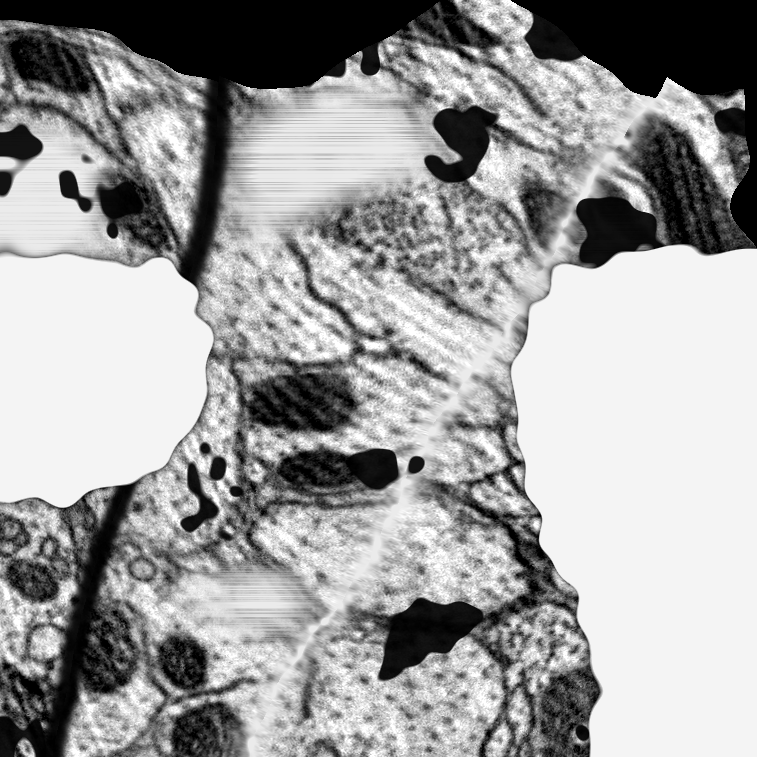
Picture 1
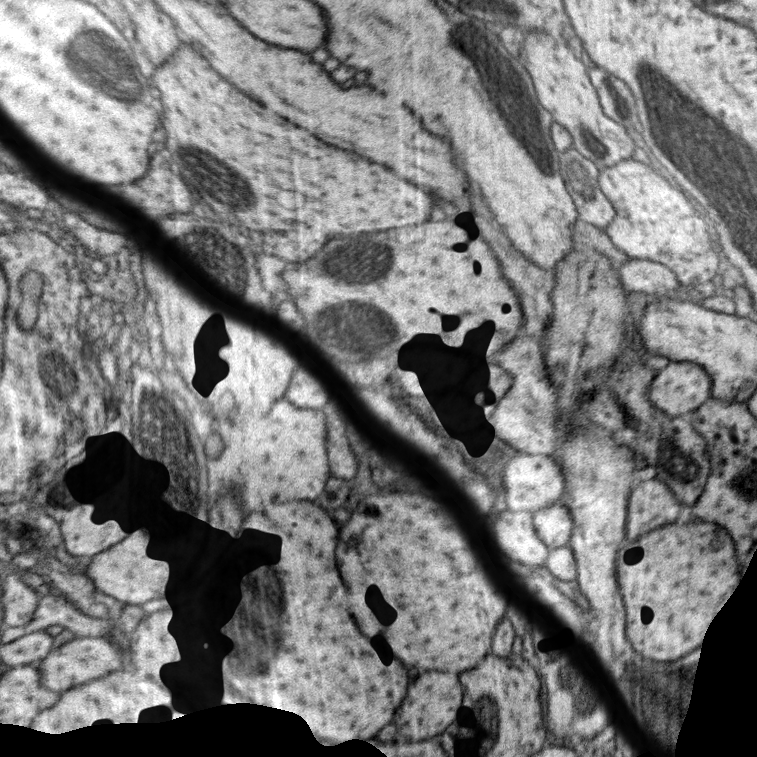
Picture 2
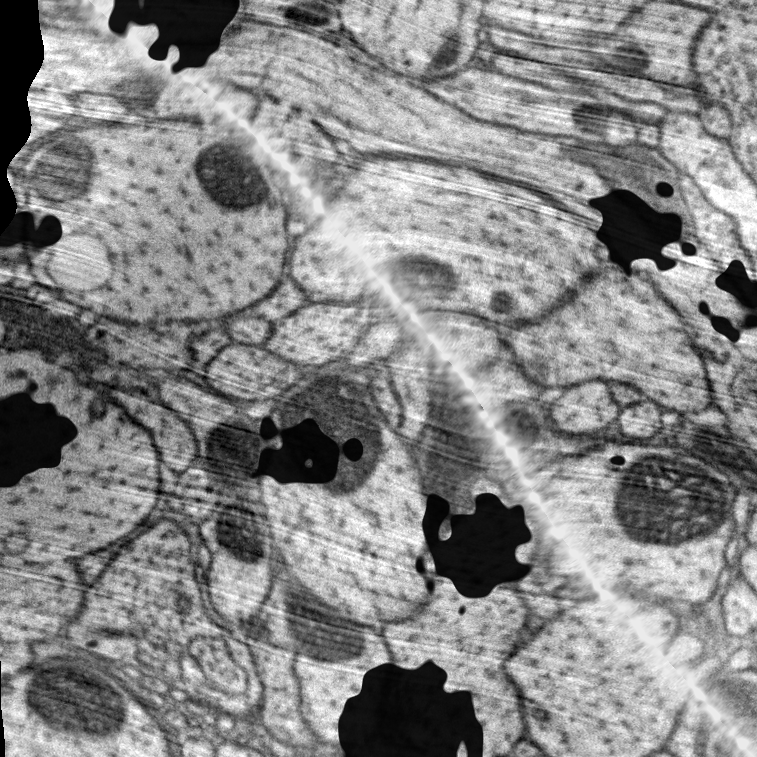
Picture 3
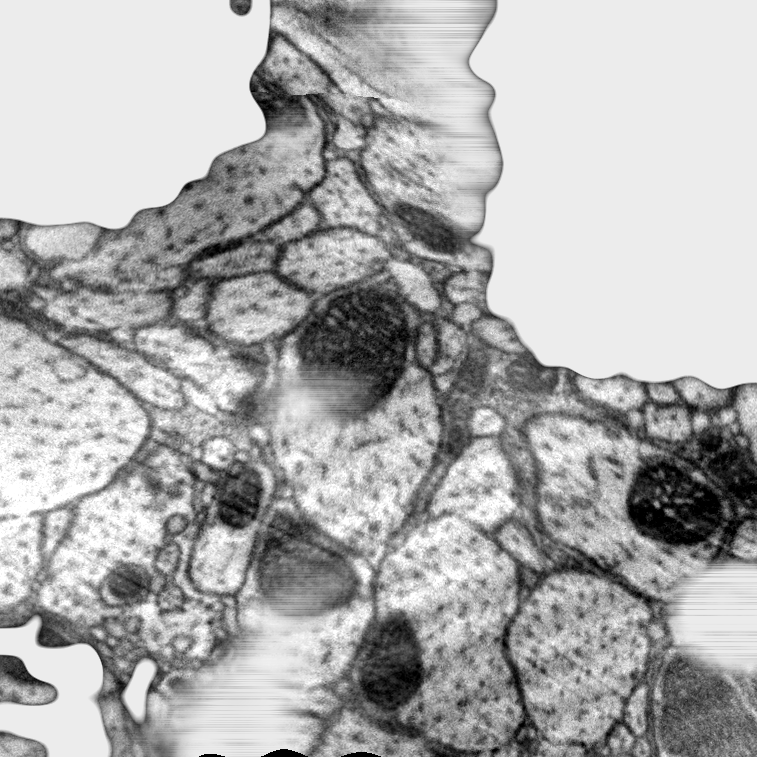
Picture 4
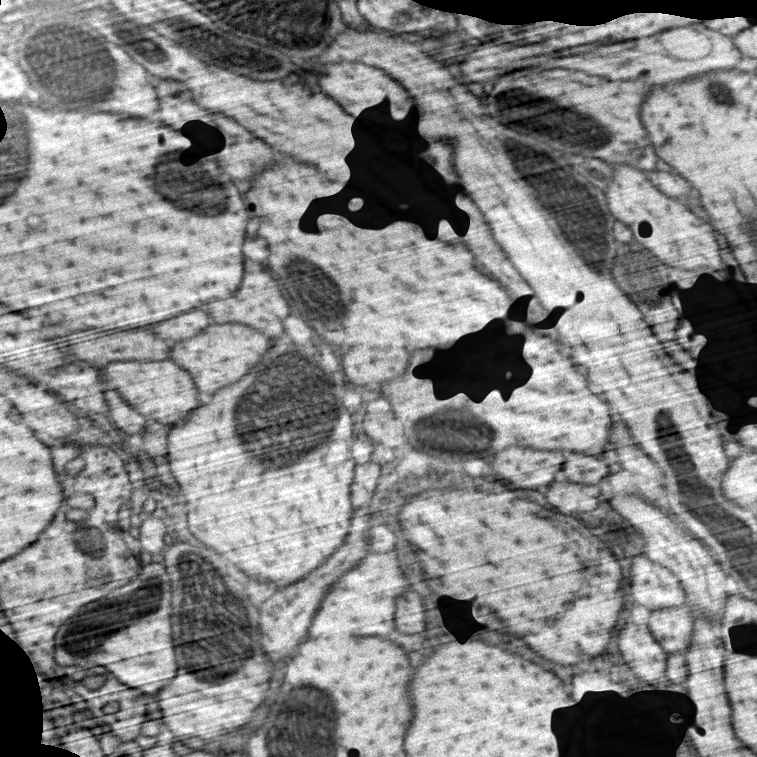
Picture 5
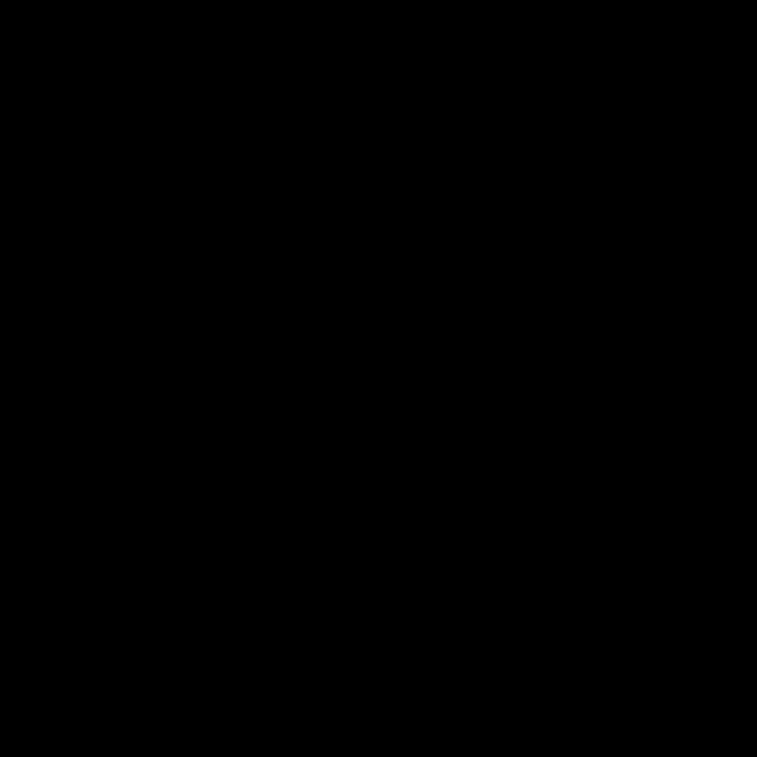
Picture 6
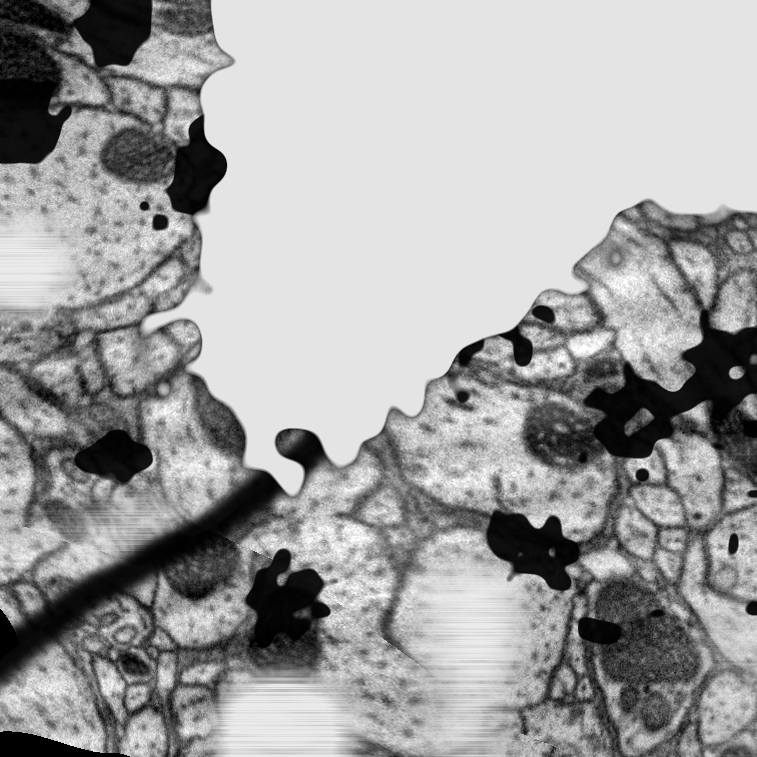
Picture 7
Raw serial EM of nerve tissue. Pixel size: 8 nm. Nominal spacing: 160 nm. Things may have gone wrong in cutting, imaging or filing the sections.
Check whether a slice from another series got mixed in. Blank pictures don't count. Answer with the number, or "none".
none

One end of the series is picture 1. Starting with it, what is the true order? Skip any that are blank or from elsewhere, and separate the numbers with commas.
1, 2, 5, 7, 4, 3

